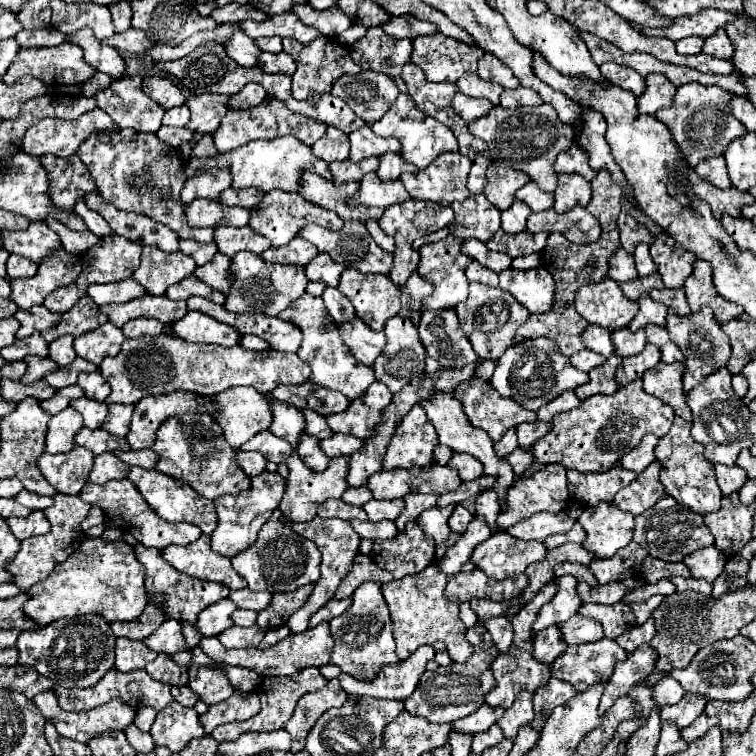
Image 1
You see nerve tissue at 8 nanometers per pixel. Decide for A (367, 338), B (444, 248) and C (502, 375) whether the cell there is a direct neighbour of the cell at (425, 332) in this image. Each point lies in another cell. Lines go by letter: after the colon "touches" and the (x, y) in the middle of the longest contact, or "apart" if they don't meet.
A: apart
B: touches (438, 309)
C: apart

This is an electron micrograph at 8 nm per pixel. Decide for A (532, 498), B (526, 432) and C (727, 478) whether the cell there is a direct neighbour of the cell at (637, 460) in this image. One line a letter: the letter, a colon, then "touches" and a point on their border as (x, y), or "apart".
A: apart
B: apart
C: apart

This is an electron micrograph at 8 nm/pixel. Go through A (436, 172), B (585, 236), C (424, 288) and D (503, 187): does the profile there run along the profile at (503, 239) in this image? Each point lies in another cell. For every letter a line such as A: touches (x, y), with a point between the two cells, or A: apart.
A: apart
B: touches (537, 231)
C: apart
D: apart

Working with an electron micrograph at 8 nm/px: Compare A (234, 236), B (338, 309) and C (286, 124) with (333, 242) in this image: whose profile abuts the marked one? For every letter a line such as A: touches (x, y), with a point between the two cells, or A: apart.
A: apart
B: apart
C: apart

